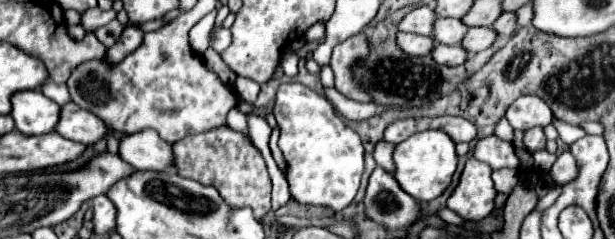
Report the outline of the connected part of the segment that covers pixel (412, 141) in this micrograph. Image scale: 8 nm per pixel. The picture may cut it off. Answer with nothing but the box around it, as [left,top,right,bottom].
[394,131,458,201]

